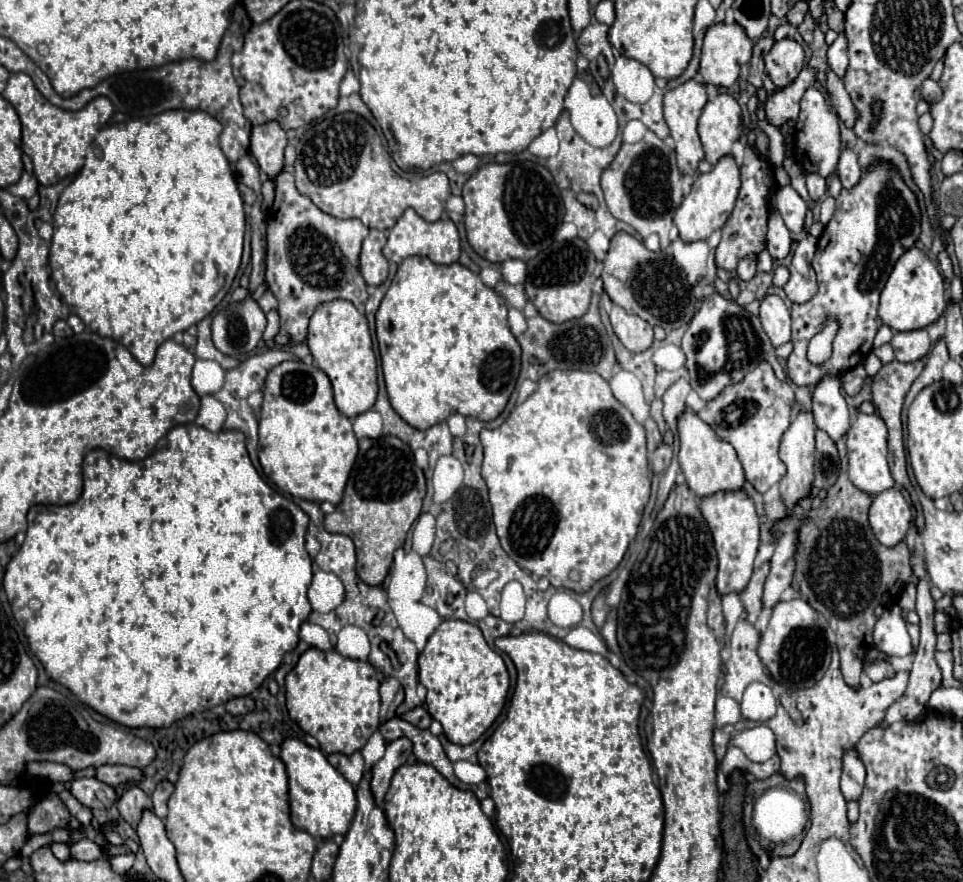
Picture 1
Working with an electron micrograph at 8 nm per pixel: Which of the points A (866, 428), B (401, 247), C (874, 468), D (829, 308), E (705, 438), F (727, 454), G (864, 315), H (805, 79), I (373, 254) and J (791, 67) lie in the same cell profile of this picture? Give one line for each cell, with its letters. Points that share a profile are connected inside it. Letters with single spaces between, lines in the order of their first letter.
A C
B
D G
E F
H
I
J

